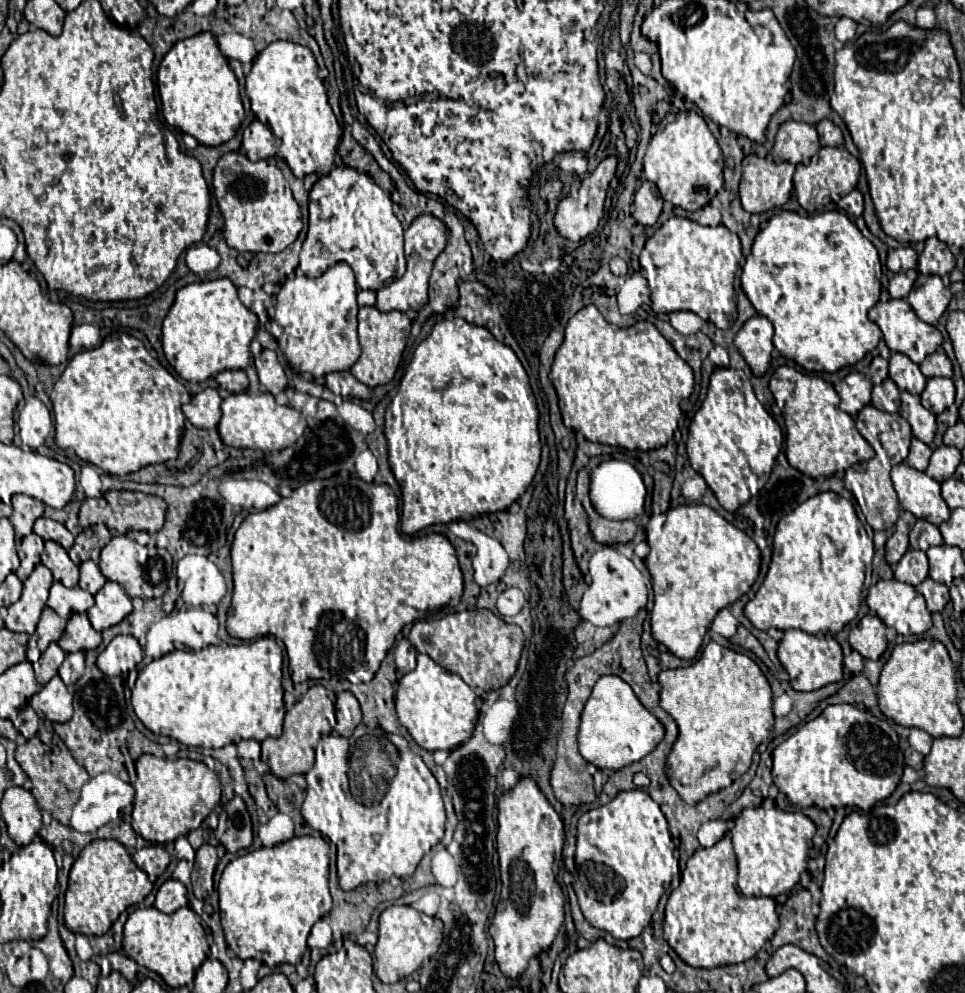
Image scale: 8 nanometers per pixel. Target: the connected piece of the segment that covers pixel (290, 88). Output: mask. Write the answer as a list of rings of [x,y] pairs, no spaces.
[[[283,40],[269,44],[255,58],[245,88],[251,110],[273,132],[279,142],[279,154],[297,178],[307,174],[327,176],[335,168],[335,154],[343,132],[327,102],[327,90],[309,48]]]

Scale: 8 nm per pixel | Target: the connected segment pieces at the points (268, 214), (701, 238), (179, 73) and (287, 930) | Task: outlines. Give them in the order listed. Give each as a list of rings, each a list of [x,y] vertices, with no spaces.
[[[227,152],[213,168],[213,196],[225,220],[223,238],[239,252],[281,252],[301,232],[301,210],[287,180],[271,160],[251,162],[241,152]]]
[[[669,218],[646,241],[639,256],[640,266],[645,270],[640,272],[650,288],[653,312],[671,314],[677,310],[689,310],[703,320],[713,322],[717,328],[729,328],[737,318],[733,280],[741,257],[739,237],[723,224],[711,228],[699,226],[689,218]]]
[[[211,32],[185,38],[165,54],[157,70],[157,88],[165,122],[185,134],[191,134],[199,144],[225,144],[237,134],[243,122],[237,78]]]
[[[294,836],[273,848],[259,848],[237,856],[227,864],[217,888],[220,920],[227,946],[241,960],[255,958],[269,968],[301,962],[301,956],[307,950],[311,926],[331,912],[331,893],[327,888],[327,880],[330,859],[333,855],[337,859],[337,851],[330,851],[331,844],[321,836]]]

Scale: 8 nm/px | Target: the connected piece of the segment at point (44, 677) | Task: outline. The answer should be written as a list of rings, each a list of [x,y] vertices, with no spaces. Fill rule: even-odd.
[[[55,642],[49,644],[49,648],[41,654],[39,660],[32,664],[37,682],[47,684],[57,674],[63,658],[65,658],[65,652]]]

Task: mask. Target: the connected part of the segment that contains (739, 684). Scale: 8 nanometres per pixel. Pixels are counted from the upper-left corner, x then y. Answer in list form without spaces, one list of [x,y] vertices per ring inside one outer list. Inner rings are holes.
[[[709,642],[699,660],[687,668],[659,672],[661,708],[673,716],[679,736],[667,756],[667,776],[677,794],[689,804],[697,804],[713,792],[727,788],[735,778],[745,774],[751,766],[751,756],[757,746],[769,736],[773,728],[773,696],[771,686],[759,666],[745,654]]]

